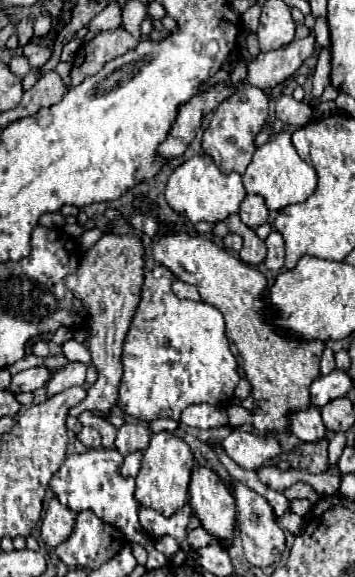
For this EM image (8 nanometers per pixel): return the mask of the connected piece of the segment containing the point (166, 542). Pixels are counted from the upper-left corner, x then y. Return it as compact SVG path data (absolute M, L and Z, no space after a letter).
M163 536L161 540L155 542L155 548L157 548L159 552L163 552L167 558L171 558L171 556L179 550L179 544L177 544L177 540L171 538L171 536Z

